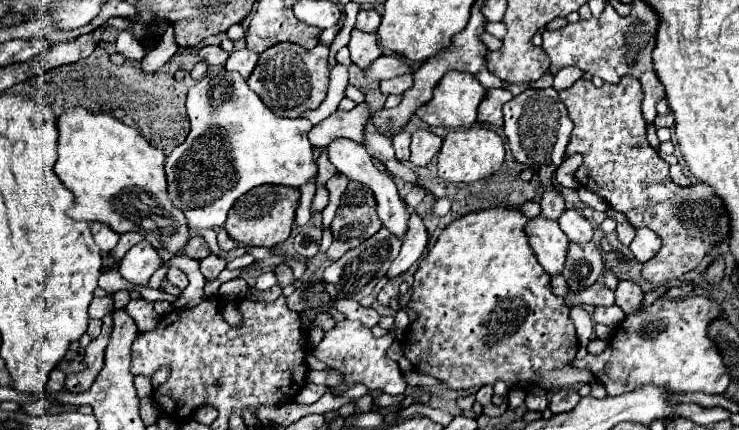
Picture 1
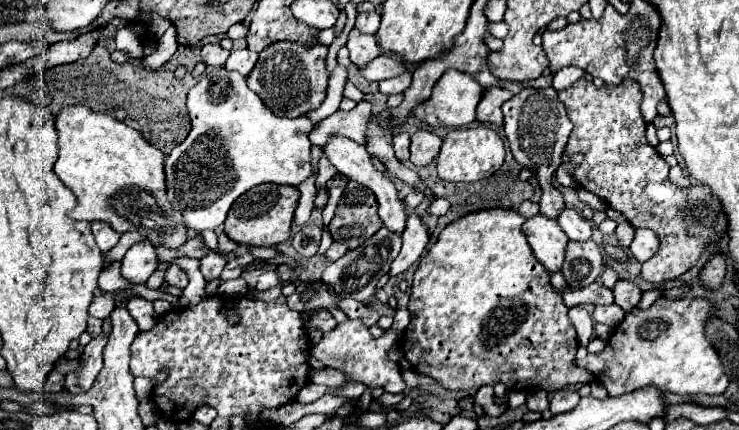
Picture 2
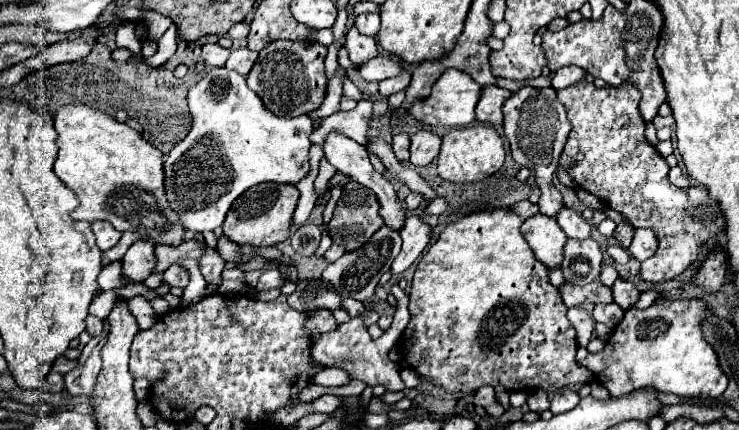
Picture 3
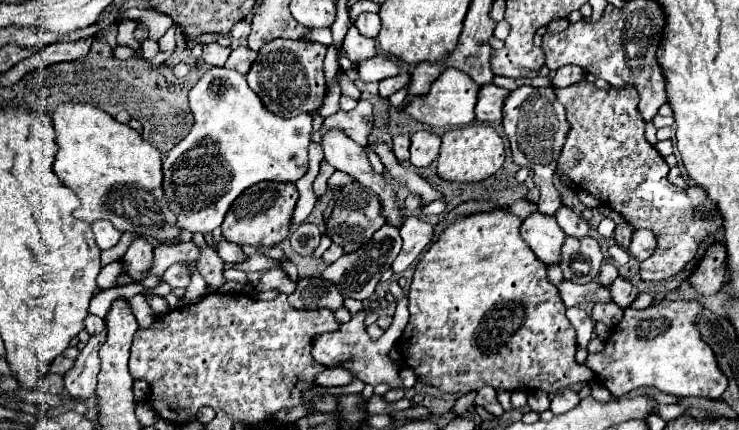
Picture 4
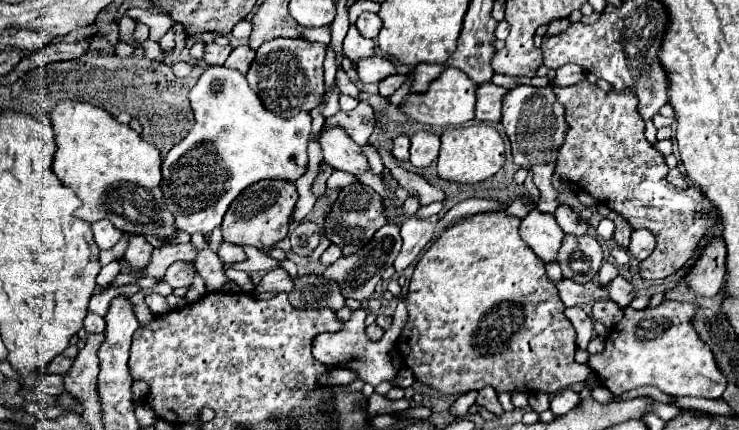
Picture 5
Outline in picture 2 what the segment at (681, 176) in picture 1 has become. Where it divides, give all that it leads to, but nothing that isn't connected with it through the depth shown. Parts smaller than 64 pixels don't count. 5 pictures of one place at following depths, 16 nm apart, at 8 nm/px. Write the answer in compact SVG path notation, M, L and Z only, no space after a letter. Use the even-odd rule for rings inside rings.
M672 166L672 168L670 168L670 180L672 180L676 186L682 186L682 188L686 188L686 186L692 184L690 178L684 174L684 170L682 170L680 166Z

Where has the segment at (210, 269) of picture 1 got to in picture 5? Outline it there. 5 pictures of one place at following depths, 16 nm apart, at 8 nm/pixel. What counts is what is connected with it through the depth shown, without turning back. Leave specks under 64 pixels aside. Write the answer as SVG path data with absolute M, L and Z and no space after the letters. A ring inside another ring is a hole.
M194 234L192 244L198 248L196 270L206 280L206 290L208 293L222 290L222 286L228 282L224 276L224 262L218 258L218 254L214 250L210 250L210 246L202 234Z

